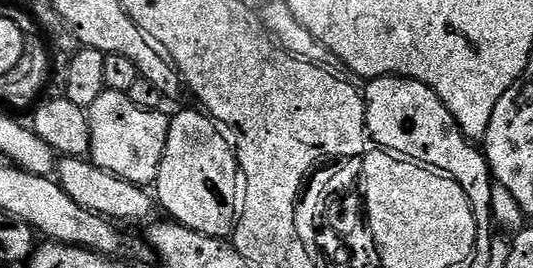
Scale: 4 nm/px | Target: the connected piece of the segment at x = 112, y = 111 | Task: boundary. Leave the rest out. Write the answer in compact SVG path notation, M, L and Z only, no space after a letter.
M105 90L91 107L86 108L91 134L89 159L100 169L117 178L144 189L155 182L161 157L165 153L165 141L169 133L170 118L162 110L146 111L127 96L127 93Z

